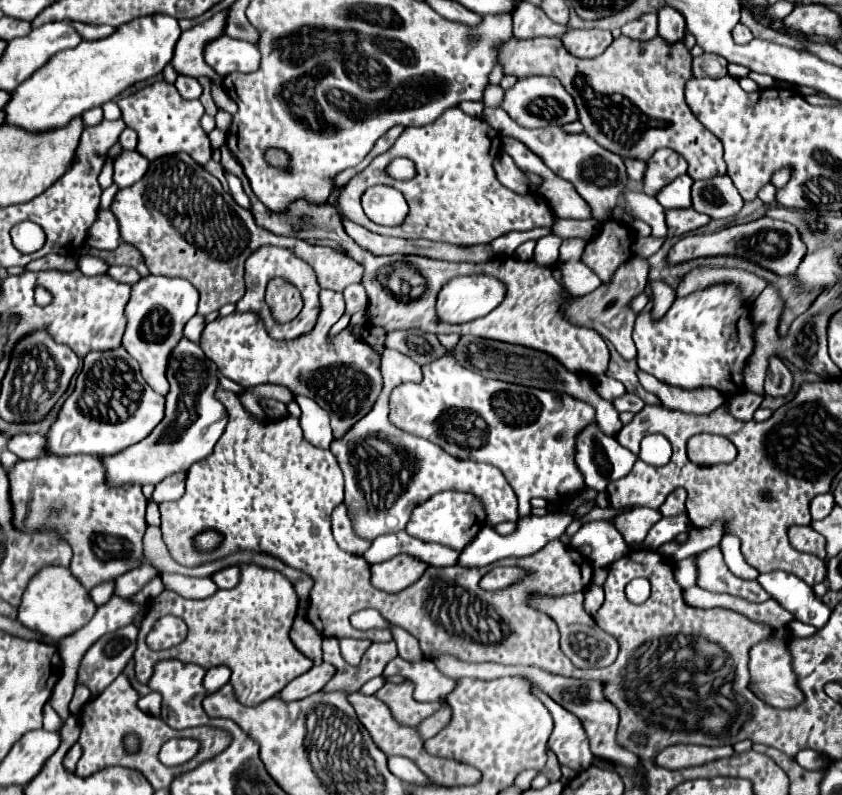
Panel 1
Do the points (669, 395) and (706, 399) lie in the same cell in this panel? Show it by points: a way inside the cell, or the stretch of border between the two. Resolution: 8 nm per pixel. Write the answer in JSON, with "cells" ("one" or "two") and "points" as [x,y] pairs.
{"cells":"one","points":[[675,402]]}

